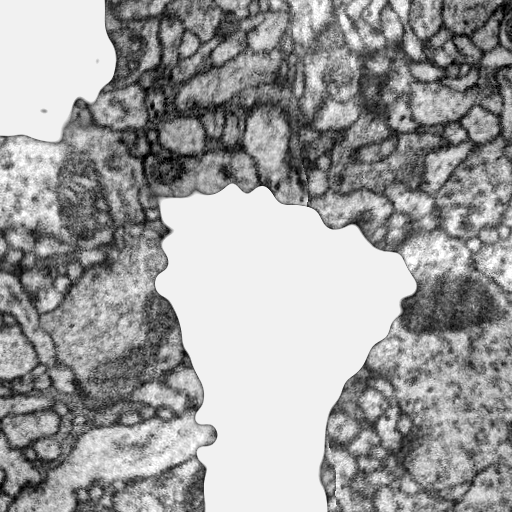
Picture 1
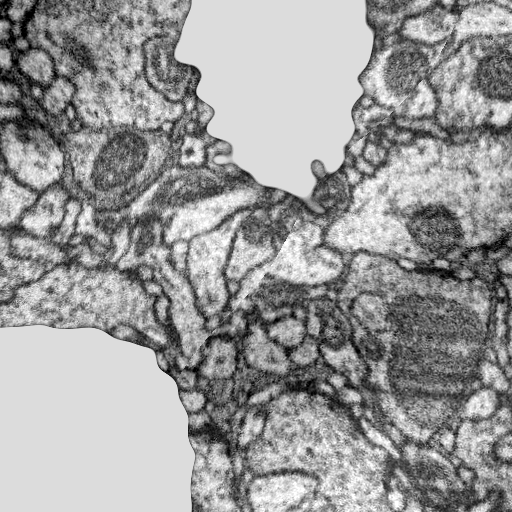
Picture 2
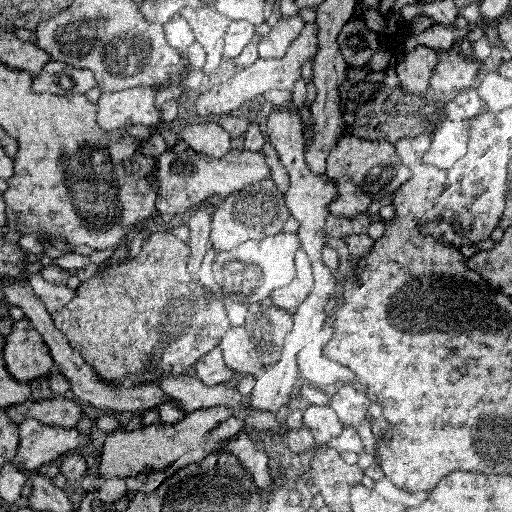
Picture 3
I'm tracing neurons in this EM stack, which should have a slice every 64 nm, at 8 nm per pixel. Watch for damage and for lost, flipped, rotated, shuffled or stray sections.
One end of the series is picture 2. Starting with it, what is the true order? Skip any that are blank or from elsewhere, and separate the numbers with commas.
2, 1, 3

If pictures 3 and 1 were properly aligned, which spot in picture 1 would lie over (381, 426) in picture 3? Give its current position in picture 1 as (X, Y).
(406, 429)

